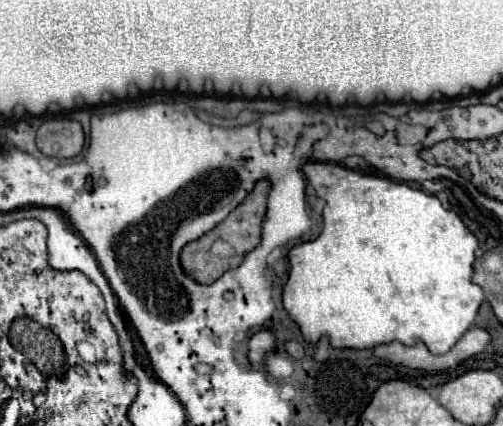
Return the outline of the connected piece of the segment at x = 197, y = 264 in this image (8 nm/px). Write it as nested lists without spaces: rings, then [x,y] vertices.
[[[259,182],[255,186],[255,190],[245,198],[243,204],[239,204],[223,224],[219,224],[215,230],[211,230],[209,234],[205,234],[199,240],[189,242],[183,250],[181,250],[181,268],[183,272],[199,282],[199,284],[213,284],[217,278],[223,276],[225,270],[233,270],[241,264],[243,256],[255,248],[261,240],[261,222],[265,218],[265,202],[267,202],[267,192],[269,192],[269,184],[267,182]]]

